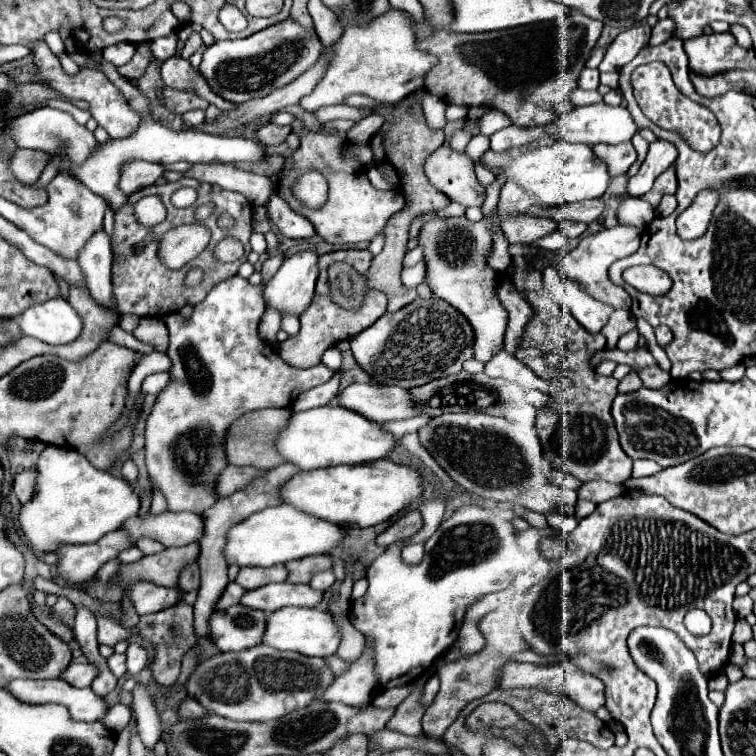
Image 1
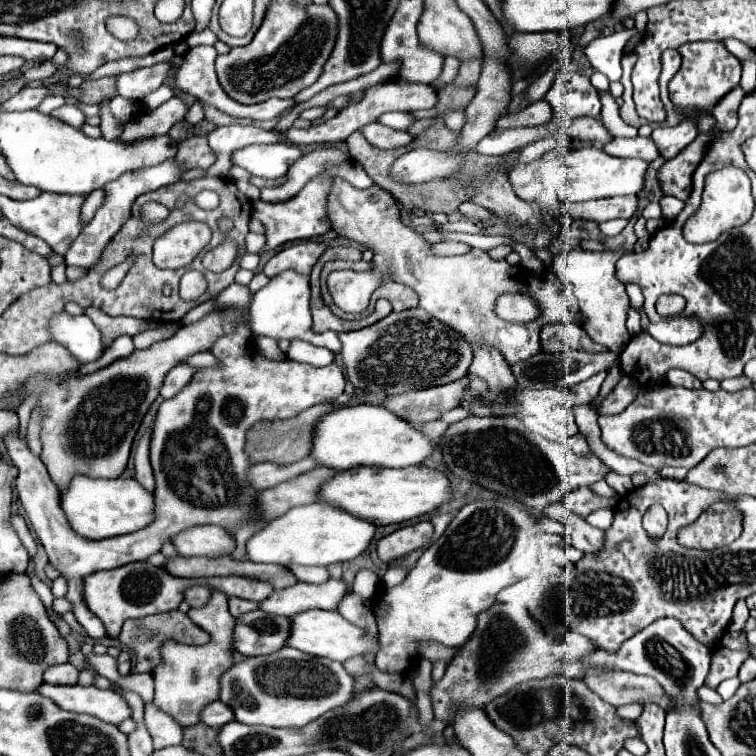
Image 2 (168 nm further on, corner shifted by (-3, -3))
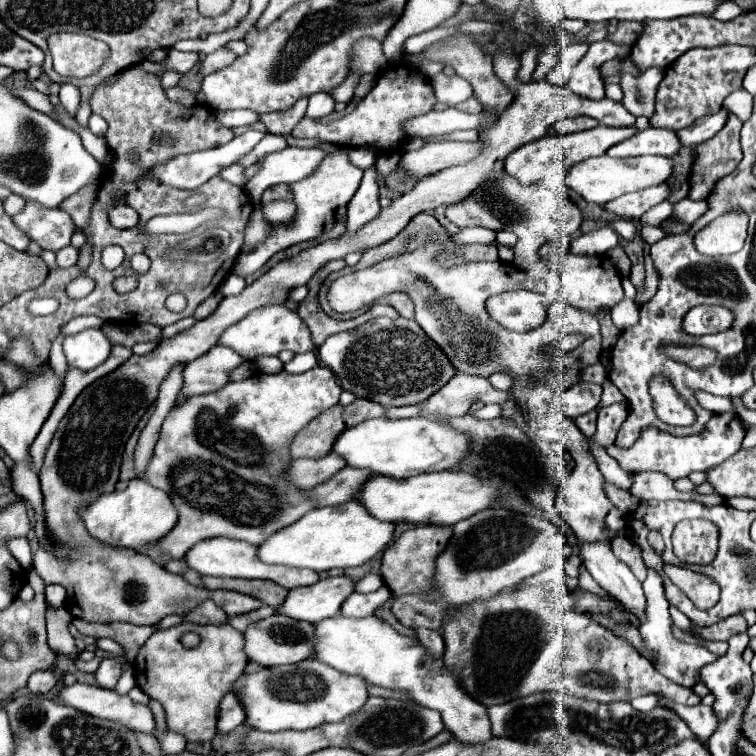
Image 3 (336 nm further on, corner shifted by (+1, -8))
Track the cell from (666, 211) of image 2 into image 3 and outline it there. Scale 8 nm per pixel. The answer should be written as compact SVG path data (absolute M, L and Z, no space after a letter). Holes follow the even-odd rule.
M688 198L680 200L674 204L674 212L672 216L676 216L678 220L686 222L686 224L692 224L696 218L700 218L702 214L706 212L706 200L700 200L700 202L692 202Z

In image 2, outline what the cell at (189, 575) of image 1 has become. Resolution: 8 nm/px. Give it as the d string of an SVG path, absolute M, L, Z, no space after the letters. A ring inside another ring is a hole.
M196 585L196 587L190 587L190 589L186 591L186 603L188 603L190 607L204 607L204 605L208 603L210 595L212 595L212 591L210 591L208 587Z

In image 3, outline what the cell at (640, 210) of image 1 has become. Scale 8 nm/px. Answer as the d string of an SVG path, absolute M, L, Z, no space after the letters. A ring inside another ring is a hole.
M660 202L656 206L652 206L648 212L644 212L644 216L640 218L640 224L644 226L660 226L664 220L668 220L672 214L672 204L670 202Z

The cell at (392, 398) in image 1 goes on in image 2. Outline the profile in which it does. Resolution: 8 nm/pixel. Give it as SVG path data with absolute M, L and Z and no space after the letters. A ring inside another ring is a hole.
M462 377L460 381L448 385L430 387L424 391L408 391L402 395L390 395L386 401L386 409L420 427L426 421L440 419L446 411L460 407L466 389L468 377Z

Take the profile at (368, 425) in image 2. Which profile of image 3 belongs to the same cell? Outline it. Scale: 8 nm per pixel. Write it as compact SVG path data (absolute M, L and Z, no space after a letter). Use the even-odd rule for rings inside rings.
M374 418L344 430L336 438L332 452L352 468L368 468L374 474L392 478L410 478L424 472L450 470L456 466L468 452L468 438L450 428L450 424L440 424L428 418Z

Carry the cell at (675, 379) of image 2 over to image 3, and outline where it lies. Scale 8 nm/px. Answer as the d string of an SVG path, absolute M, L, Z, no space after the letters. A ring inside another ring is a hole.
M696 392L694 398L698 400L698 404L704 410L710 410L710 412L726 412L726 410L732 410L730 400L728 398L722 398L722 396L712 396L708 392Z

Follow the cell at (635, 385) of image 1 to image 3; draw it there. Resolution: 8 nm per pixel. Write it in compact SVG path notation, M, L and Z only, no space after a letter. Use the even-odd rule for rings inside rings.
M592 410L588 414L582 414L578 416L574 422L578 426L578 430L584 434L584 436L592 436L596 432L596 420L598 420L598 410Z

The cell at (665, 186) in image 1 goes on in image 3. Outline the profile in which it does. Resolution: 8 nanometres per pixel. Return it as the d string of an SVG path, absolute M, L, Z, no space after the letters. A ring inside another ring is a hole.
M730 112L724 128L710 140L694 146L692 170L690 170L690 200L704 200L712 190L712 184L736 168L742 160L740 152L740 128L743 123L736 114Z

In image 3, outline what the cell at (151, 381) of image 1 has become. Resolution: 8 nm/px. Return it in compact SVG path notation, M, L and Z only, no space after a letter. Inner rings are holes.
M214 346L208 354L188 362L184 366L184 384L182 394L194 396L194 394L206 394L222 388L228 382L228 372L236 366L246 362L238 352L226 346Z

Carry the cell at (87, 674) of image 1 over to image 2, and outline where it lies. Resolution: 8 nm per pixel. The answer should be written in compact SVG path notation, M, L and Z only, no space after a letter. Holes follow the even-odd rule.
M70 663L52 665L48 671L44 671L44 681L52 685L74 685L78 681L78 669Z

